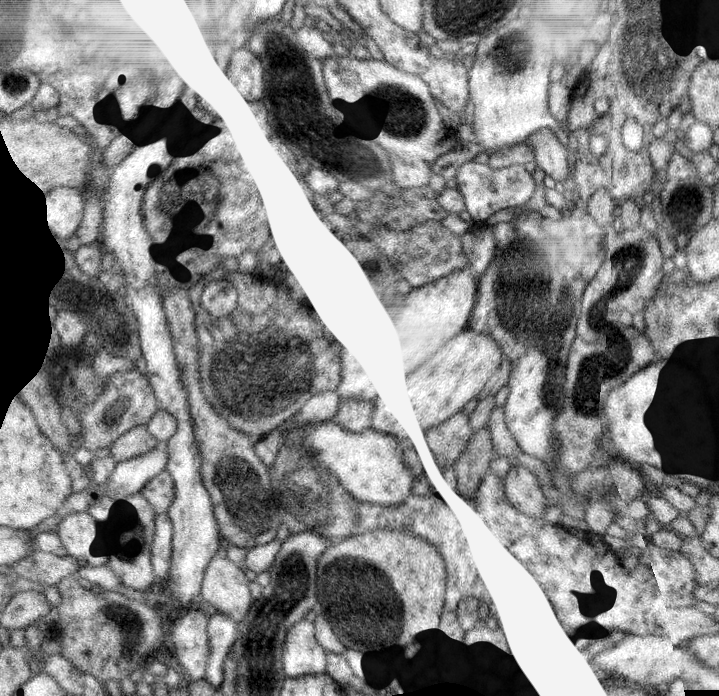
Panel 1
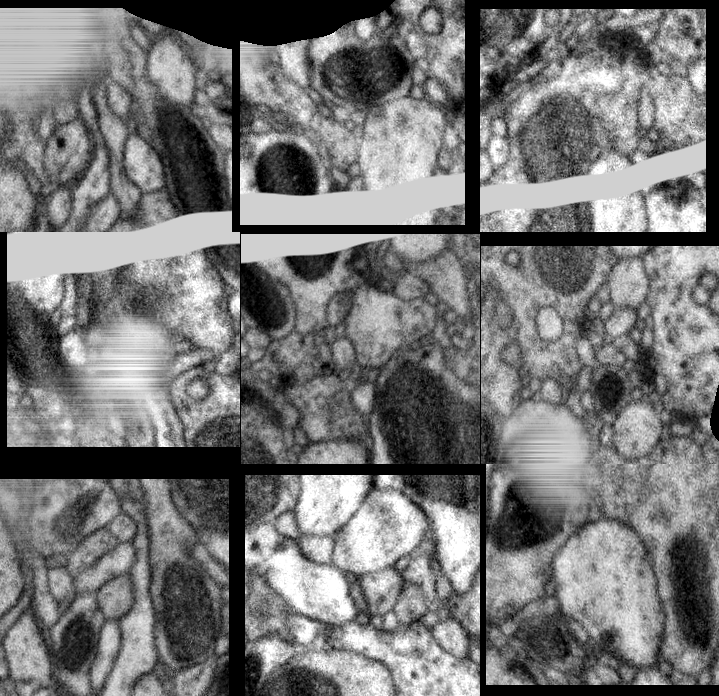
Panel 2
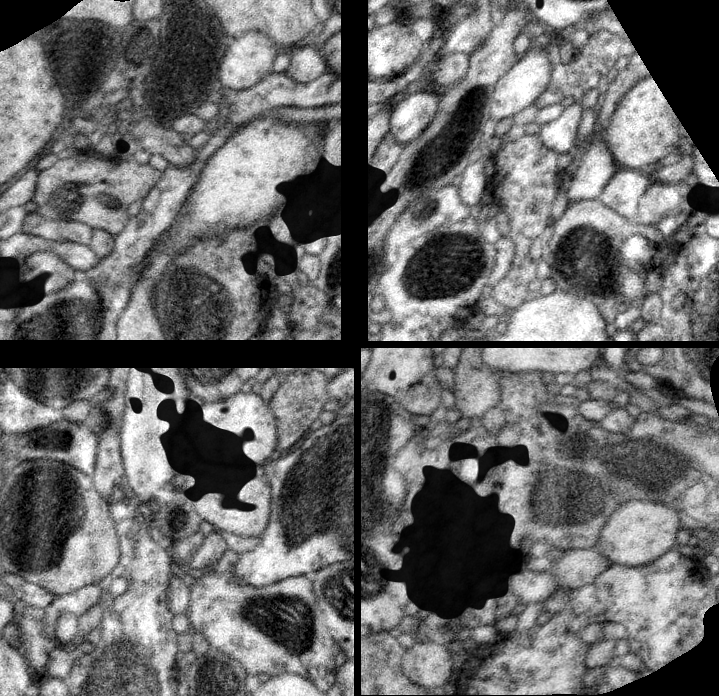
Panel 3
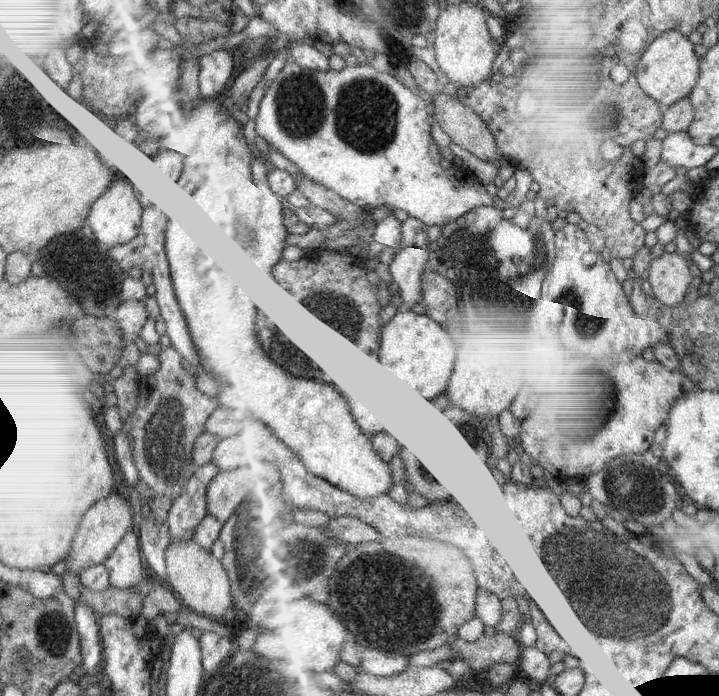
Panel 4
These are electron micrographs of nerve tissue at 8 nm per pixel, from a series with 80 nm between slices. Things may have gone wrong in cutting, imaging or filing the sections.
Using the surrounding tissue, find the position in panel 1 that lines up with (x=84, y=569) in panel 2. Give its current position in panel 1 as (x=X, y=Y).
(x=129, y=467)

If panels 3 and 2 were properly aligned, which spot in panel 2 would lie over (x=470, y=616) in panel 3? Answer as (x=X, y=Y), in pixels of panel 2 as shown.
(x=615, y=371)

